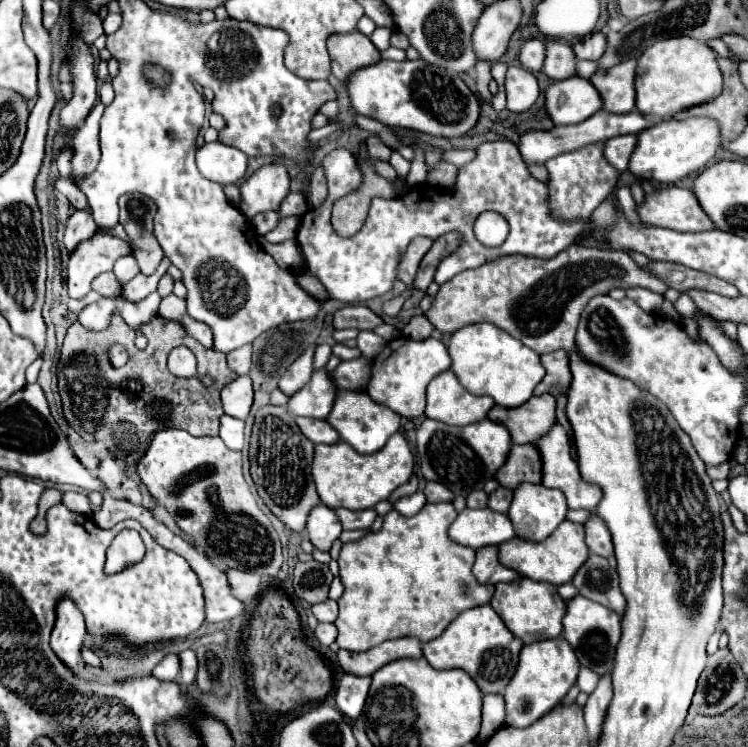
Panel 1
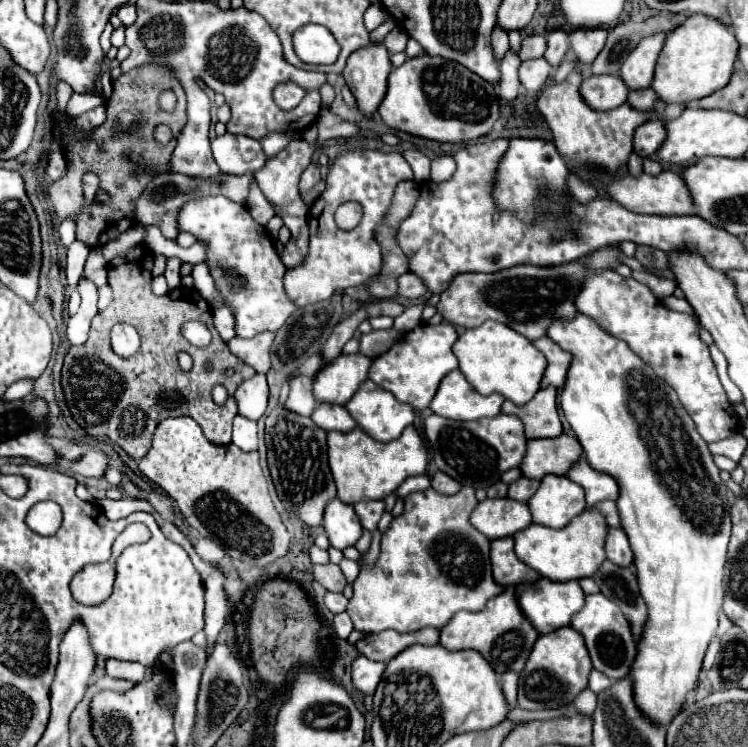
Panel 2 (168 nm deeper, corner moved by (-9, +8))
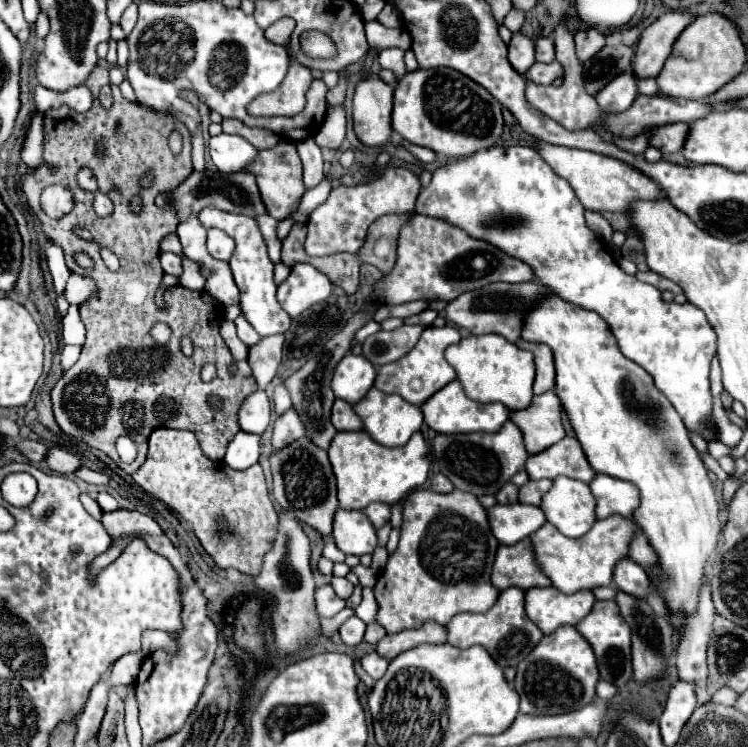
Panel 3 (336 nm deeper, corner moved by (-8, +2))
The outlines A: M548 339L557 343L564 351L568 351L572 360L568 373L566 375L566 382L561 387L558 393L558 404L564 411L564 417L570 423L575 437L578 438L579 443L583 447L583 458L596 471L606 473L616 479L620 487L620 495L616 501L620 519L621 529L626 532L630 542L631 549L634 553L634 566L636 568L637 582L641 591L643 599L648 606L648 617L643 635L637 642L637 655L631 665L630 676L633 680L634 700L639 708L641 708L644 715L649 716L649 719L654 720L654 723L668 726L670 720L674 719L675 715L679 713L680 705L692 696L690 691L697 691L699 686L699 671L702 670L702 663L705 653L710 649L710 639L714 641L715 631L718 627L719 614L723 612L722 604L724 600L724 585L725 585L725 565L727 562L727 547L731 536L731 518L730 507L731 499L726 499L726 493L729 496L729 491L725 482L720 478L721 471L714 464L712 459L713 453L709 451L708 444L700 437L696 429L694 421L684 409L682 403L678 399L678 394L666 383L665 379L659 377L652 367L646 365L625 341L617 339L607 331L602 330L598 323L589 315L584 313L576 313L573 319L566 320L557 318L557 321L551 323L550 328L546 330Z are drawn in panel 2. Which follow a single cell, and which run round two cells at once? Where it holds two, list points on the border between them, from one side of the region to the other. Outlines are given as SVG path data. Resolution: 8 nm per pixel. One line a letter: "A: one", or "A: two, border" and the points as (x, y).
A: one

